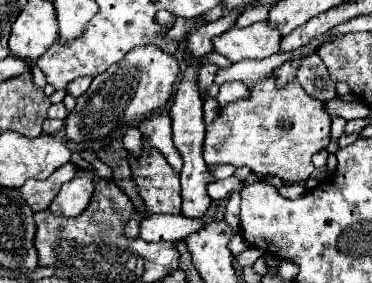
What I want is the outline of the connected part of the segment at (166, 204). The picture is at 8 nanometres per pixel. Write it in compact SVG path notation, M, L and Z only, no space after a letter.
M144 139L144 149L142 149L142 157L140 161L132 161L132 157L128 155L130 165L132 165L132 177L140 189L140 197L144 199L148 211L146 213L164 213L164 214L181 214L182 197L181 186L179 182L179 173L176 173L168 161L164 159L164 155L160 151L156 151L148 139Z

